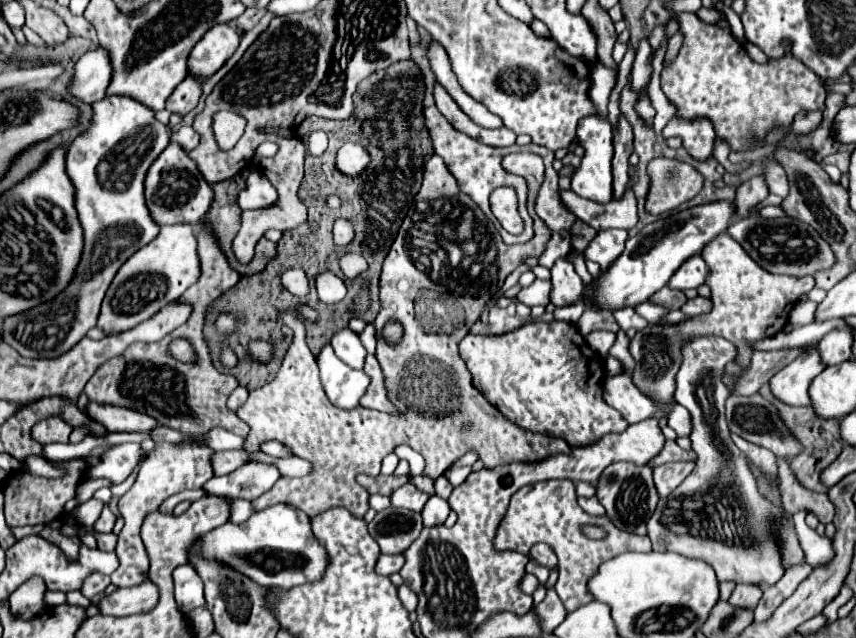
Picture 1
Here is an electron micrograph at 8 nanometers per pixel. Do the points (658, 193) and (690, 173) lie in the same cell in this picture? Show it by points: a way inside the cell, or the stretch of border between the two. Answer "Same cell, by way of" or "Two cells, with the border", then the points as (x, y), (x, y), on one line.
Same cell, by way of (672, 181)

